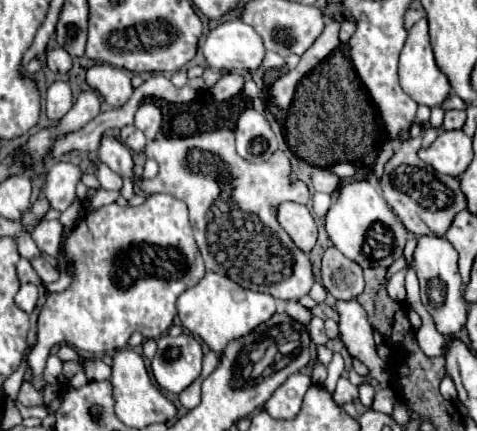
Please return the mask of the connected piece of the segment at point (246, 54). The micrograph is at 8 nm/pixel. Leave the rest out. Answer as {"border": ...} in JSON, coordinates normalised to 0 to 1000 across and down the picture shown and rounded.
{"border":[[[505,44],[472,49],[438,72],[426,128],[442,160],[539,165],[556,132],[551,90]]]}

